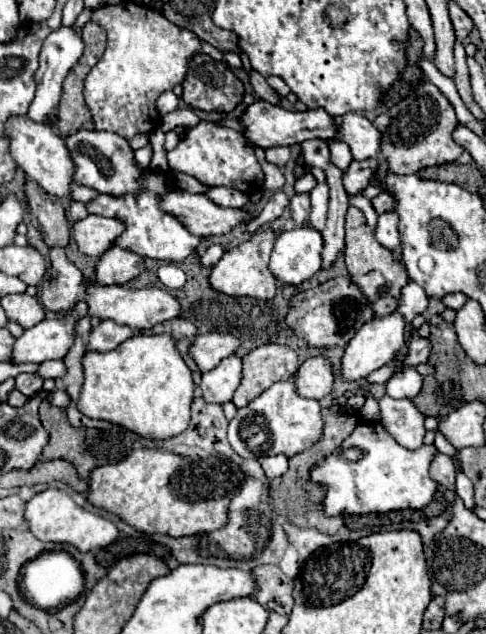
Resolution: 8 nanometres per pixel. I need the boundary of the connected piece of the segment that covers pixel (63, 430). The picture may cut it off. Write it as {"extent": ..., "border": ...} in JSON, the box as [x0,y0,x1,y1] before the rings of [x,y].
{"extent":[40,401,134,481],"border":[[[44,401],[40,407],[40,421],[44,429],[50,433],[50,443],[44,447],[42,457],[44,459],[66,459],[78,467],[78,475],[82,475],[84,481],[90,479],[90,471],[96,467],[102,467],[106,463],[118,463],[126,459],[132,451],[134,443],[134,433],[118,427],[112,431],[102,431],[102,429],[88,429],[88,427],[72,427],[68,423],[66,411],[60,407],[54,407],[52,403]]]}

